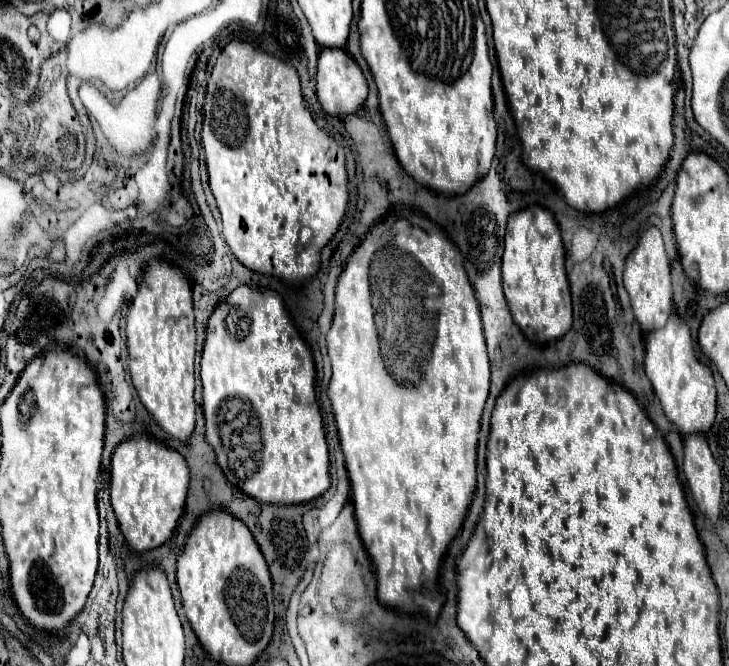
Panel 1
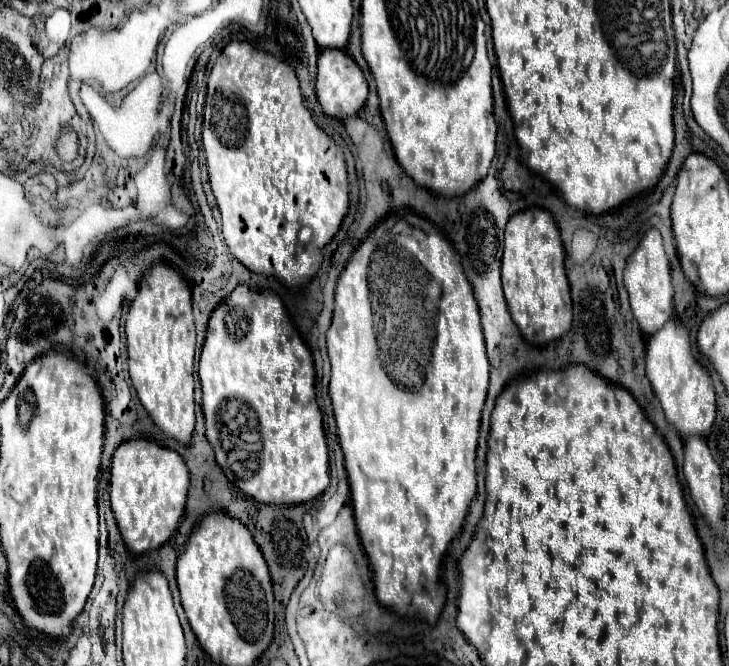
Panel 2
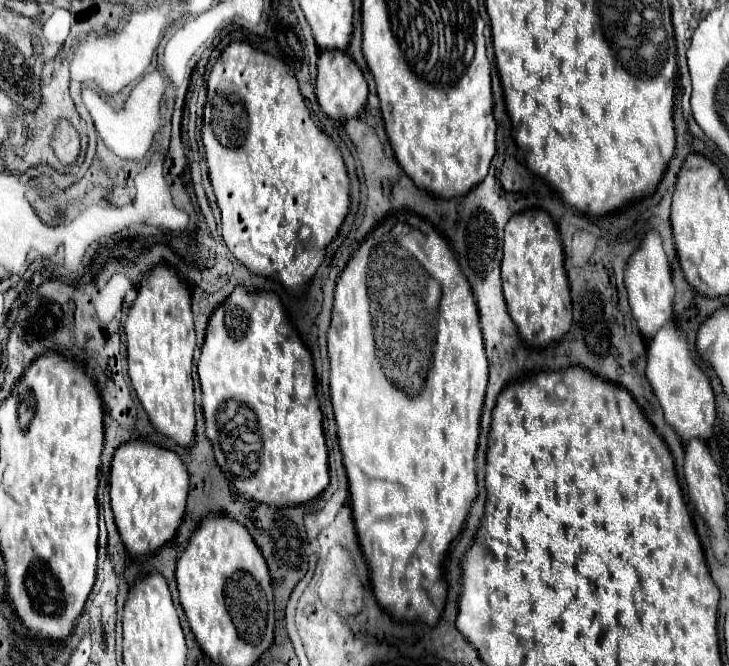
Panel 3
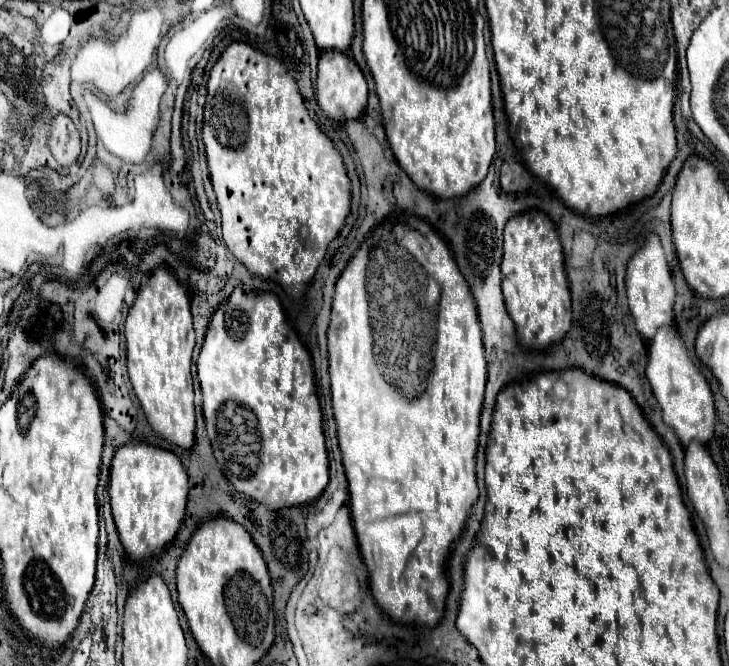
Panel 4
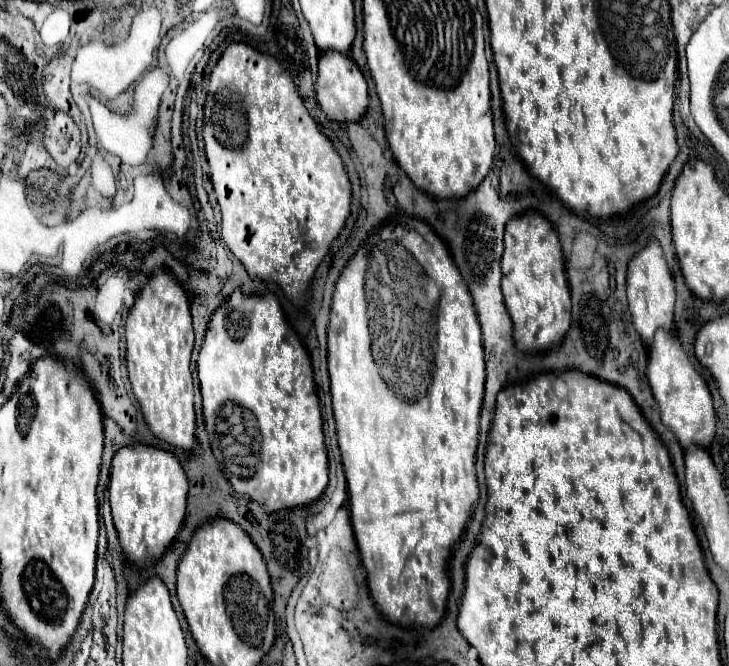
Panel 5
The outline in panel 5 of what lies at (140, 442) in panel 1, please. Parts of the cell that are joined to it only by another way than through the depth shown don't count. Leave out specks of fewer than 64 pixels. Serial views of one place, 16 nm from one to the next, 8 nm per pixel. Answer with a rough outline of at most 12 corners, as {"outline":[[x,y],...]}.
{"outline":[[116,452],[108,500],[122,552],[156,564],[186,512],[174,454]]}

